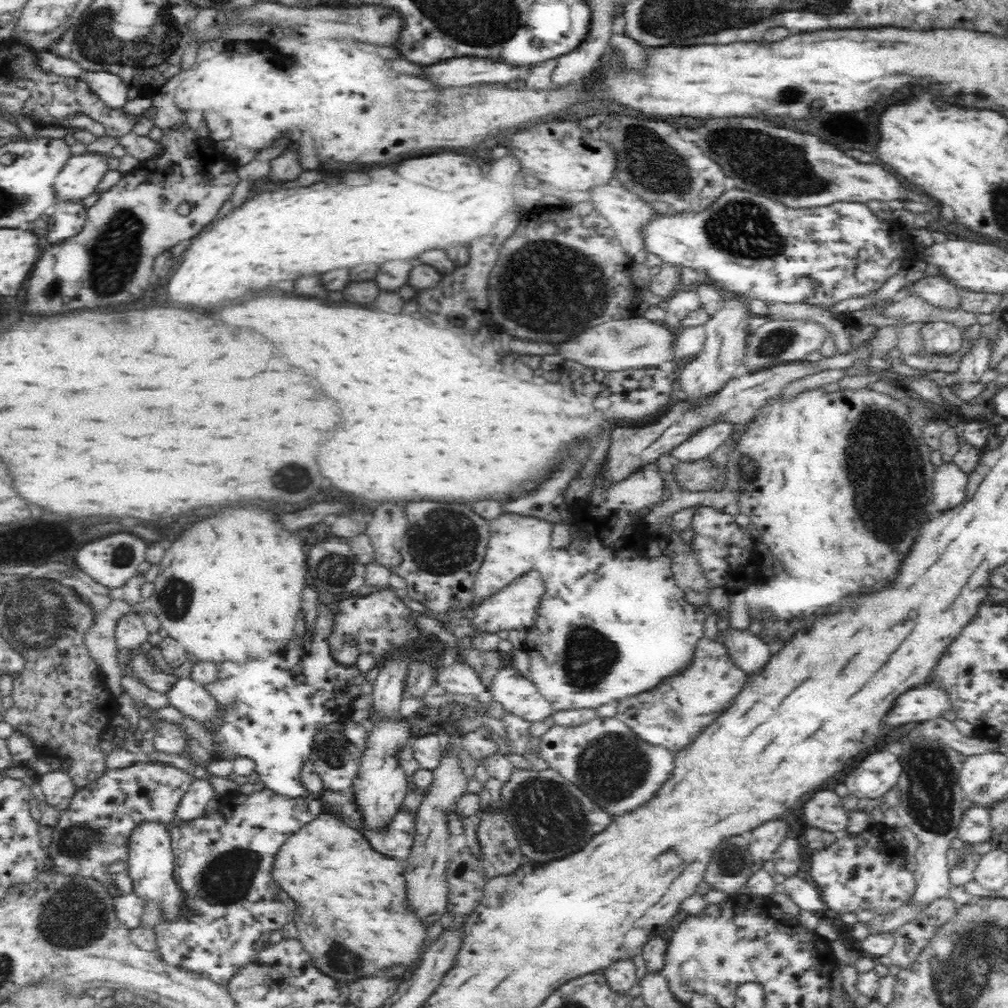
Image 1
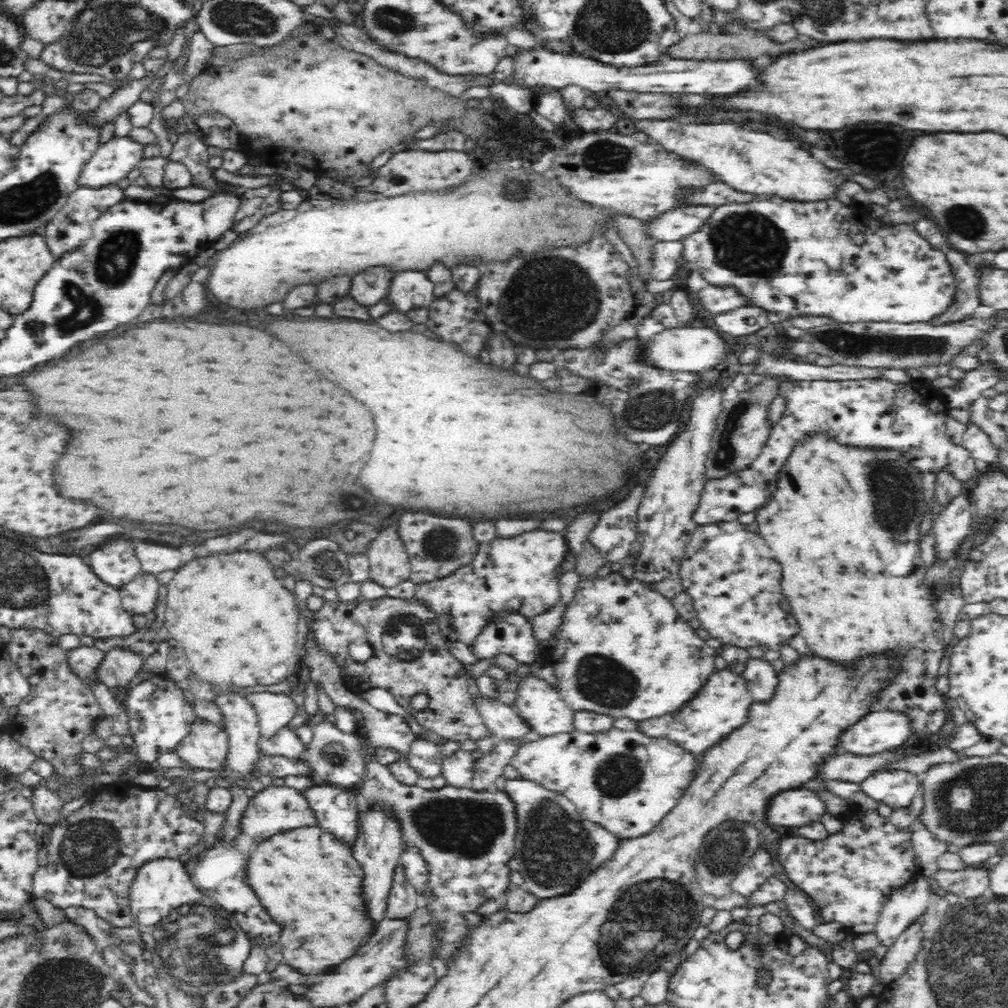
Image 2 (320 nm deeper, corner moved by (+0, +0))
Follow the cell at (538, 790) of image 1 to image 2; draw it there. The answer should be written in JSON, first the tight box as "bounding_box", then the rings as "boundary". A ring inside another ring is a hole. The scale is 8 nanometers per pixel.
{"bounding_box":[504,777,617,898],"boundary":[[[523,777],[506,780],[504,792],[513,802],[517,820],[515,849],[509,866],[518,870],[525,882],[522,886],[538,898],[572,890],[616,848],[617,836],[580,814],[566,795]],[[542,834],[554,834],[554,838],[542,840]]]}

